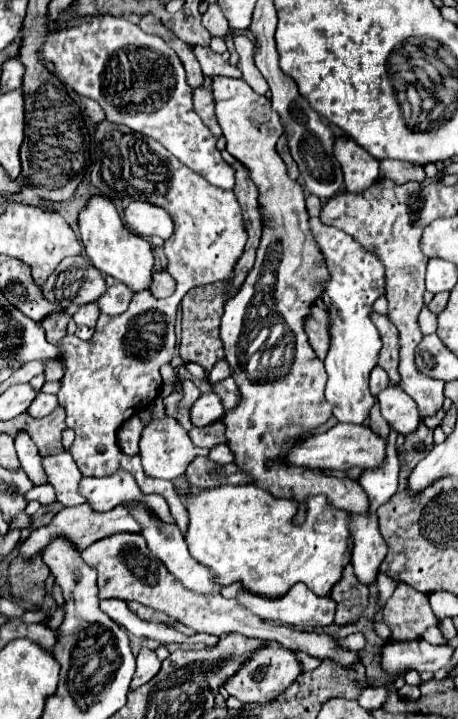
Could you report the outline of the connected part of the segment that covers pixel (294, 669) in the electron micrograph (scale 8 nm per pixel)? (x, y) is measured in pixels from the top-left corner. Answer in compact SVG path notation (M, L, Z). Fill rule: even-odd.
M265 641L265 647L261 647L261 651L253 651L253 655L249 655L241 669L233 677L229 677L225 689L229 695L237 697L243 703L267 703L277 699L283 689L287 689L299 677L299 673L301 661L297 659L297 653L281 647L279 643Z

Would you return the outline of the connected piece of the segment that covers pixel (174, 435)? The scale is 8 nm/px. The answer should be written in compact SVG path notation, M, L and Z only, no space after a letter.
M165 417L161 421L151 421L141 433L139 447L141 447L139 455L141 455L141 461L143 461L145 475L155 477L155 479L169 479L169 481L181 477L195 455L205 453L203 449L199 449L191 443L187 431L173 417Z

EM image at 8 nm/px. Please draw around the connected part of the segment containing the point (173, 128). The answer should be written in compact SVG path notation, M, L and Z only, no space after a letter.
M89 15L89 19L81 19L81 23L73 27L51 33L41 49L41 55L47 63L53 65L53 73L59 77L59 81L65 87L77 91L79 95L95 99L105 111L105 117L109 121L125 125L135 133L153 137L183 165L199 173L215 187L233 189L235 169L223 161L221 153L215 147L217 137L203 125L203 121L193 111L193 101L191 101L193 89L185 81L185 69L179 57L161 37L143 33L135 23L127 19L117 19L113 15Z

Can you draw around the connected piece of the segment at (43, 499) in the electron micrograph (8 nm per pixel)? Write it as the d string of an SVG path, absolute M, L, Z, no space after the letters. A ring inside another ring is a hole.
M33 487L29 493L27 493L27 499L29 501L33 501L33 499L37 499L39 503L51 503L51 501L55 501L55 491L53 491L53 487Z

